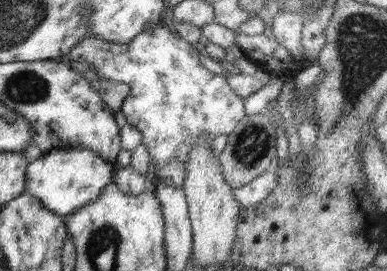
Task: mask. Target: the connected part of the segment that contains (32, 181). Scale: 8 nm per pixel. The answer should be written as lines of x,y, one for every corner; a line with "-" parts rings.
58,148
26,165
25,190
57,216
67,216
84,205
97,201
103,188
114,182
116,163
110,163
96,152
85,148

